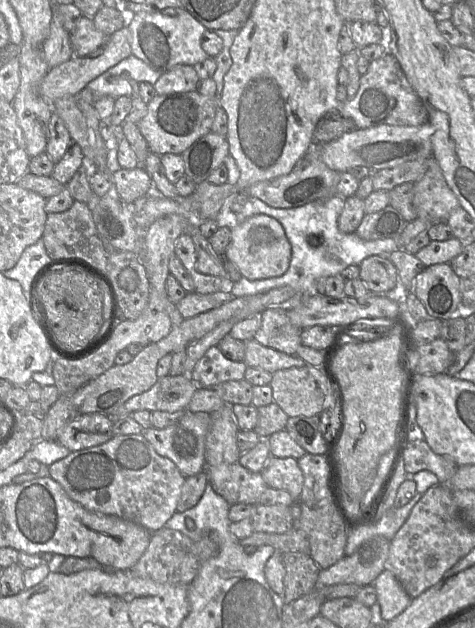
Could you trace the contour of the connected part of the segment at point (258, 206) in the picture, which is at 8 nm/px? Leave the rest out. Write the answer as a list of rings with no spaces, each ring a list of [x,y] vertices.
[[[334,195],[327,200],[316,200],[294,208],[274,208],[256,197],[248,196],[248,198],[243,209],[236,213],[237,218],[265,214],[279,221],[291,244],[291,261],[288,270],[279,277],[248,280],[242,276],[240,280],[232,284],[230,289],[230,293],[235,297],[266,293],[271,289],[283,286],[293,288],[297,296],[309,297],[319,294],[317,292],[319,279],[339,275],[342,270],[350,265],[359,266],[367,257],[373,255],[388,256],[390,253],[402,249],[391,238],[364,240],[355,232],[342,233],[338,229],[338,218],[343,210],[346,198],[342,198],[339,195]]]

